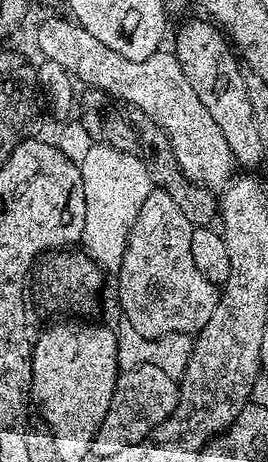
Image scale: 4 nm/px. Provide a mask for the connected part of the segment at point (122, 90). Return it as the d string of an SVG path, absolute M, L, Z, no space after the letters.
M52 16L36 32L36 44L40 47L40 56L45 60L53 60L66 66L68 75L80 80L89 89L96 89L146 113L170 138L170 146L174 150L174 158L178 158L178 166L186 178L190 178L198 186L209 190L223 190L234 179L234 161L230 146L222 136L222 130L210 118L209 111L202 106L193 87L186 82L179 62L171 51L161 50L142 62L134 62L130 58L122 58L98 42L90 30L76 23L75 19L63 20L60 16Z

